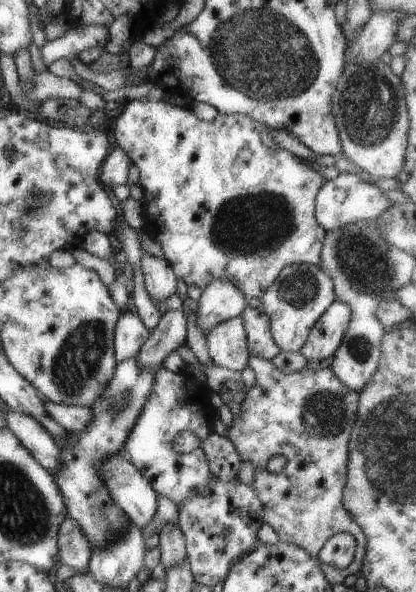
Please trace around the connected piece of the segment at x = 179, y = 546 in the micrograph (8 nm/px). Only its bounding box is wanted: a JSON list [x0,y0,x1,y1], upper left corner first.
[157,524,187,569]

